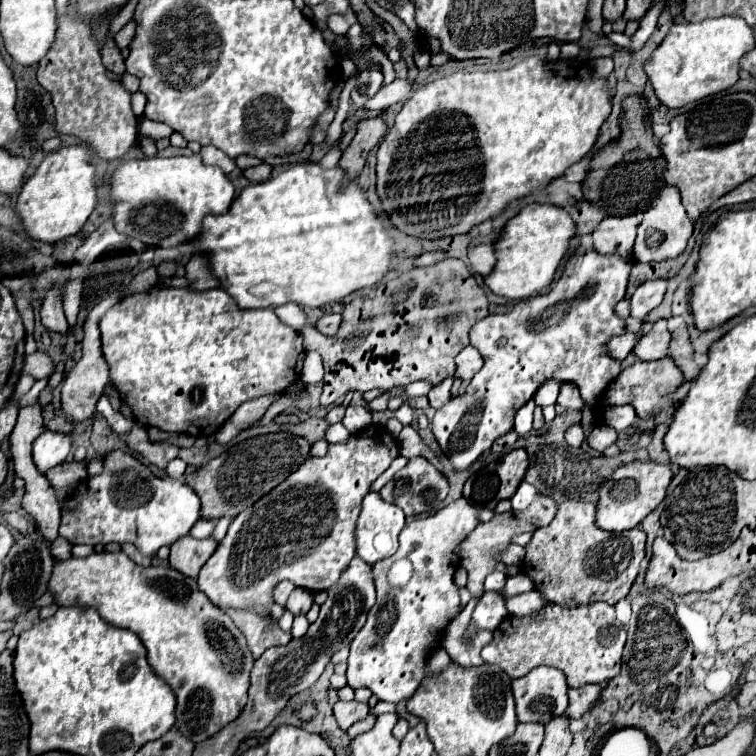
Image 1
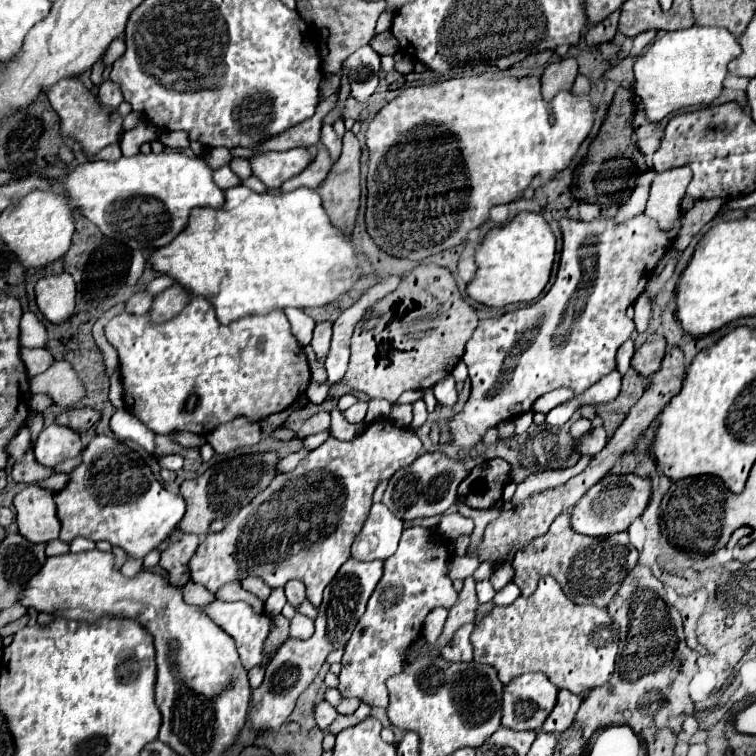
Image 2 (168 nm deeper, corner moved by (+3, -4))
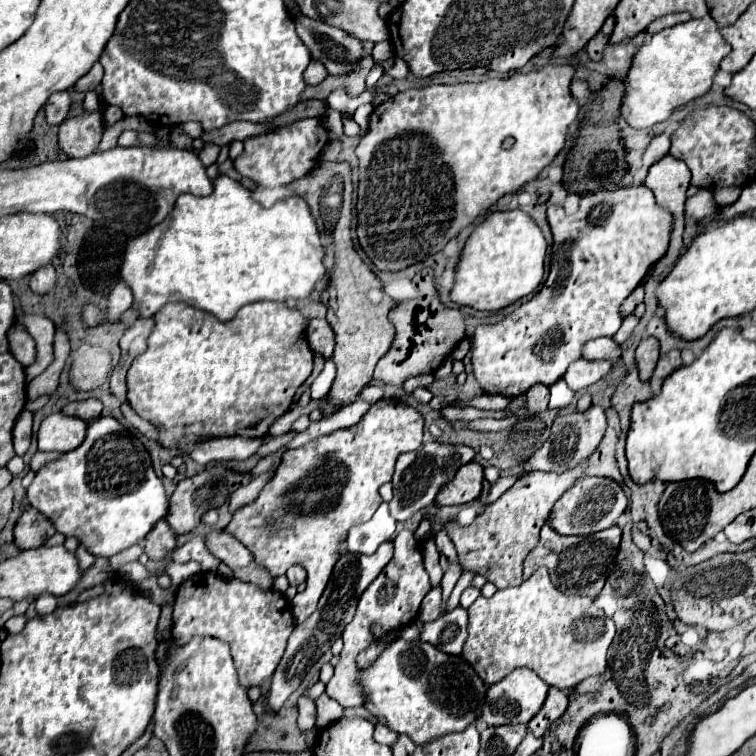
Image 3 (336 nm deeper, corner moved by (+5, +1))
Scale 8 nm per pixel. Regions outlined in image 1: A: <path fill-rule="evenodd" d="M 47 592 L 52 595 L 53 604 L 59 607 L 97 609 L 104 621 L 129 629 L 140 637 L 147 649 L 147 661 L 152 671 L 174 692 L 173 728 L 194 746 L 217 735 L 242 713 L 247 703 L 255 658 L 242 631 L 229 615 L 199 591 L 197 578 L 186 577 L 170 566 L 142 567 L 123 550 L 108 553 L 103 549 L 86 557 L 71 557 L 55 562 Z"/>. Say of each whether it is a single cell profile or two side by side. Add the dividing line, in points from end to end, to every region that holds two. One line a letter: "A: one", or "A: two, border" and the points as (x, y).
A: one

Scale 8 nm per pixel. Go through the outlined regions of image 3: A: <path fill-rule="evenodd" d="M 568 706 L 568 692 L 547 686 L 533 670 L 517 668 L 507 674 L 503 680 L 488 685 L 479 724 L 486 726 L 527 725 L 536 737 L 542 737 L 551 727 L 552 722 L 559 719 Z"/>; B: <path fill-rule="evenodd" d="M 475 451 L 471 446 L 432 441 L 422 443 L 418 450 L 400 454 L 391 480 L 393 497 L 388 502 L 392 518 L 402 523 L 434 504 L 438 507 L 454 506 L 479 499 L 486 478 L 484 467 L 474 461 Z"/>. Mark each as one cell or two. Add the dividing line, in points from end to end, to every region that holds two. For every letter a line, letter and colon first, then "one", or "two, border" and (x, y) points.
A: two, border (550, 687), (547, 690), (543, 704), (525, 724)
B: two, border (473, 461), (465, 463), (453, 475), (439, 491), (435, 498), (435, 503)

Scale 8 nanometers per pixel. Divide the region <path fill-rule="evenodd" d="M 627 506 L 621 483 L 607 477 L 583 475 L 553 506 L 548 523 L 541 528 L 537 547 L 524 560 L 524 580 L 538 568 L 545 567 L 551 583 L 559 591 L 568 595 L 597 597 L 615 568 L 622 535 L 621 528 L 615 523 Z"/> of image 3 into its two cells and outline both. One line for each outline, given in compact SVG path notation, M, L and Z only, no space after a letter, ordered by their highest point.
M583 475L557 500L549 515L548 523L558 534L587 536L614 526L627 506L628 500L621 483L607 477Z
M549 523L540 531L537 547L524 560L523 578L527 580L538 568L545 567L559 591L568 595L597 597L609 574L615 568L617 552L621 542L622 530L616 525L595 534L565 536L555 532Z

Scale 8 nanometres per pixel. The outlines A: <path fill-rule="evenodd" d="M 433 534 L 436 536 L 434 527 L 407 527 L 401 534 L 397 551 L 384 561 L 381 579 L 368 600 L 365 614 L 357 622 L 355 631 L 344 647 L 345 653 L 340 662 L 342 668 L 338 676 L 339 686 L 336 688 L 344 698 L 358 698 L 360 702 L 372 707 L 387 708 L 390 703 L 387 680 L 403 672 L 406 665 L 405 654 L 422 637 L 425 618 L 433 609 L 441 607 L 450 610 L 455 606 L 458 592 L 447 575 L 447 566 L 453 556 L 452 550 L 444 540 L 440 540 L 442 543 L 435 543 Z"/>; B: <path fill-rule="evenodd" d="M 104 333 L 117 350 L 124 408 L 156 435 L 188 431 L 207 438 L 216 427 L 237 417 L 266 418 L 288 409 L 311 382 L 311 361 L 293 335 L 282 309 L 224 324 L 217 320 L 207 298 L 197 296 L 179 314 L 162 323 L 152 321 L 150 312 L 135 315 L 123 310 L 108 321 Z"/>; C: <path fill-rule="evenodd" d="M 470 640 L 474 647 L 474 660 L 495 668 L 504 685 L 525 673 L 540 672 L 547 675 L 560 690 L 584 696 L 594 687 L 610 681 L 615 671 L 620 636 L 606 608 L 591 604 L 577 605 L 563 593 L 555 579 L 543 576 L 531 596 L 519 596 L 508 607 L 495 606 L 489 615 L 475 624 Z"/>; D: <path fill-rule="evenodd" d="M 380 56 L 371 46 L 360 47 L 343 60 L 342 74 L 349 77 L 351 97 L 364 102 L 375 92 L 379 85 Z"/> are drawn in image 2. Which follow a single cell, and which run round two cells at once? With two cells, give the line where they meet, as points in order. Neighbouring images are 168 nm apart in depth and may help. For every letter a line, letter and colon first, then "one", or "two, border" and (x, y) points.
A: one
B: one
C: one
D: one

